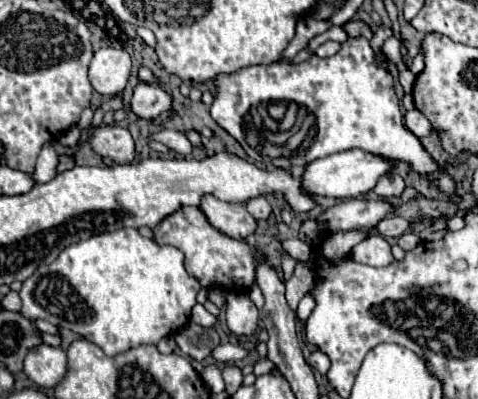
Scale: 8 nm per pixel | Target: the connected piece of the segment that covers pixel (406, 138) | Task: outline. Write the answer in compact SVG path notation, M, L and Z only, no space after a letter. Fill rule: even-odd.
M351 37L341 45L341 49L327 59L311 55L299 65L291 63L271 63L255 65L249 69L239 69L233 75L217 75L217 95L211 105L211 117L239 141L247 155L263 165L273 165L287 169L291 165L307 165L319 157L333 153L363 149L367 153L379 155L389 161L407 163L415 173L431 181L441 193L455 193L453 177L439 169L437 161L423 147L421 139L405 129L403 115L399 109L399 99L393 87L393 77L387 69L379 67L373 47L365 37Z

